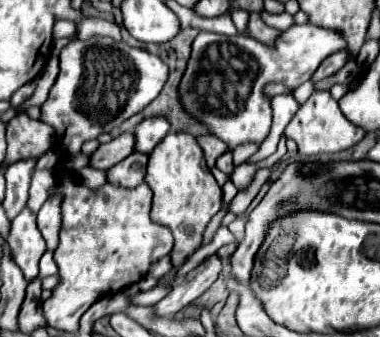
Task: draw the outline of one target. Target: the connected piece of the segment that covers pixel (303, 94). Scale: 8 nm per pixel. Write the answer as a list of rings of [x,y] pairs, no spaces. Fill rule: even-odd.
[[[309,80],[309,82],[301,84],[301,86],[293,92],[293,98],[295,98],[299,104],[305,104],[305,100],[307,100],[311,94],[313,94],[313,82]]]

